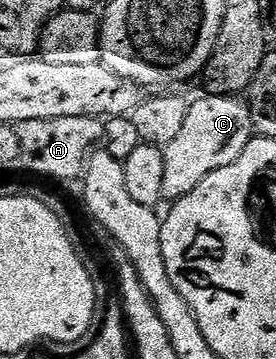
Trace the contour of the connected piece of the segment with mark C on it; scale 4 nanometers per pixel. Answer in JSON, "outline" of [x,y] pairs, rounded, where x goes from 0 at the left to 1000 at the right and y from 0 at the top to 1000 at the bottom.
{"outline":[[[728,265],[728,273],[688,290],[678,331],[649,362],[638,387],[594,407],[605,490],[591,499],[591,552],[623,565],[663,554],[663,543],[692,543],[764,476],[793,476],[793,465],[826,465],[851,454],[866,432],[895,409],[895,398],[924,379],[899,279],[855,270],[779,270]]]}

